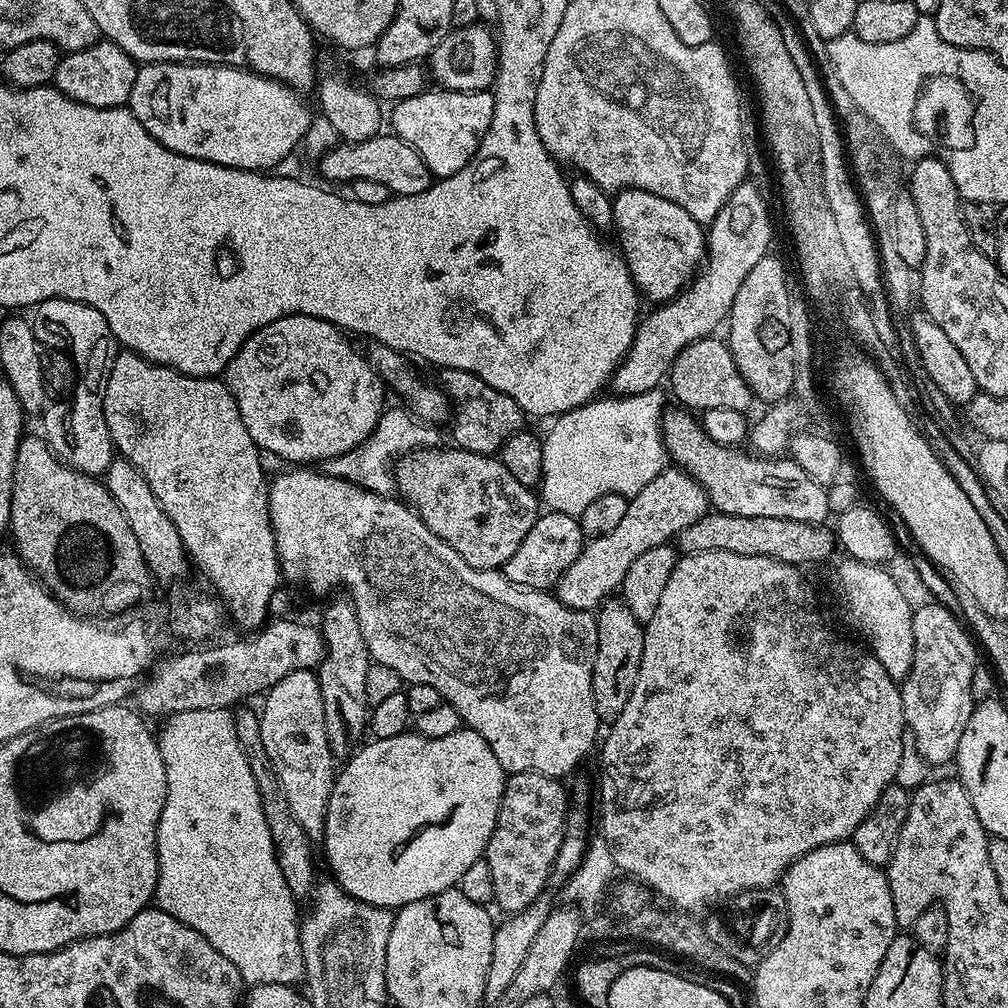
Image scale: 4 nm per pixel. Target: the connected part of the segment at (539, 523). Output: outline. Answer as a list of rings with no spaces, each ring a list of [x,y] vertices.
[[[551,510],[545,511],[543,514],[537,515],[534,526],[530,526],[530,534],[526,534],[526,538],[522,538],[518,550],[514,550],[514,554],[510,554],[510,558],[502,569],[504,577],[510,582],[521,584],[523,588],[555,589],[562,574],[566,574],[566,570],[570,570],[574,558],[578,558],[585,543],[586,537],[580,529],[577,517]]]

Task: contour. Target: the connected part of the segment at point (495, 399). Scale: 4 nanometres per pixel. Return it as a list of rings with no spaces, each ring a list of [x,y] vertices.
[[[445,368],[439,373],[438,384],[448,398],[448,402],[454,406],[454,415],[451,417],[452,440],[451,443],[457,448],[491,456],[499,453],[500,447],[504,444],[504,439],[513,436],[525,427],[526,413],[502,390],[494,390],[482,378],[470,374],[466,370],[457,368]]]

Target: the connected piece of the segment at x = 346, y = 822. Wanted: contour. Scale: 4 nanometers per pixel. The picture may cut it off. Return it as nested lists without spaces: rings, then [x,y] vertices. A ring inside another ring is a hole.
[[[461,726],[454,734],[446,734],[446,738],[426,738],[415,730],[403,732],[394,738],[381,740],[372,738],[347,757],[345,764],[348,765],[345,768],[343,765],[337,771],[336,780],[332,784],[330,802],[326,806],[322,847],[324,847],[324,860],[332,871],[331,879],[347,896],[379,908],[395,910],[410,902],[418,902],[418,898],[430,898],[442,890],[457,887],[468,867],[474,866],[474,862],[483,857],[490,842],[490,834],[494,830],[494,822],[498,818],[498,806],[504,793],[506,773],[498,758],[494,758],[494,750],[486,746],[486,738],[482,738],[482,734],[478,734],[470,727]]]

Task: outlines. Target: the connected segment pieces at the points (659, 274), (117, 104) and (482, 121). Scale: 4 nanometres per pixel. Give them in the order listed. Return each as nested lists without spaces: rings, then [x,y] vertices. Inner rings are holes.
[[[621,188],[612,196],[612,223],[620,239],[619,251],[637,289],[656,300],[652,302],[679,296],[706,252],[706,232],[700,223],[682,206],[637,188]]]
[[[99,39],[77,52],[61,55],[58,70],[54,70],[52,84],[79,104],[99,108],[122,108],[127,105],[130,90],[136,81],[137,61],[126,50],[119,48],[113,40]]]
[[[425,90],[414,98],[395,101],[392,108],[392,128],[422,158],[433,177],[443,178],[472,163],[478,146],[486,134],[494,114],[491,91],[450,92]]]

